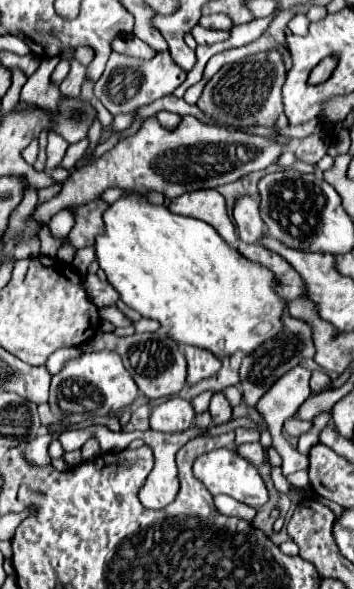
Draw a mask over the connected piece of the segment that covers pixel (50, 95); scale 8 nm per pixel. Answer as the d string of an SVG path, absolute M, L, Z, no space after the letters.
M43 58L41 66L37 68L37 72L33 76L27 78L19 100L23 104L37 104L41 108L47 110L47 114L51 116L51 120L55 120L59 116L59 88L51 84L49 76L53 72L53 68L57 66L59 58Z

